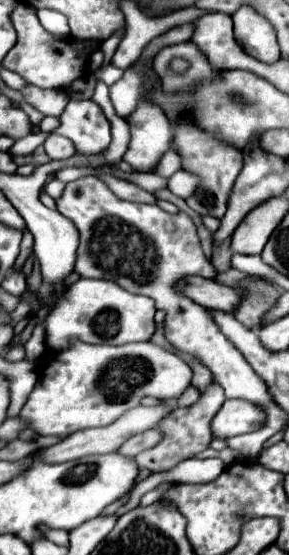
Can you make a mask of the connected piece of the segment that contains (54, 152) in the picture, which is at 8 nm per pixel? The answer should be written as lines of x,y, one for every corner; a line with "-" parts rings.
51,133
45,139
45,153
49,155
49,159
59,161
59,159
67,159
67,157
75,155
75,149
65,137
59,137
59,135

